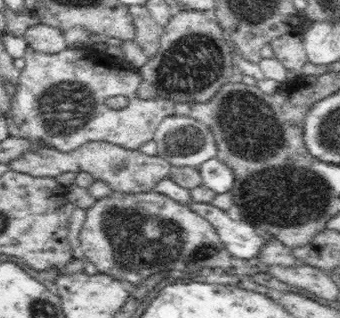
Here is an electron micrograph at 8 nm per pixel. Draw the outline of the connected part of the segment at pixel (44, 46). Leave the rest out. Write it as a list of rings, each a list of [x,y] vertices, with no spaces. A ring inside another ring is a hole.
[[[39,23],[28,27],[24,34],[24,40],[32,48],[46,54],[56,54],[68,49],[68,43],[64,36],[65,31],[55,26]]]

